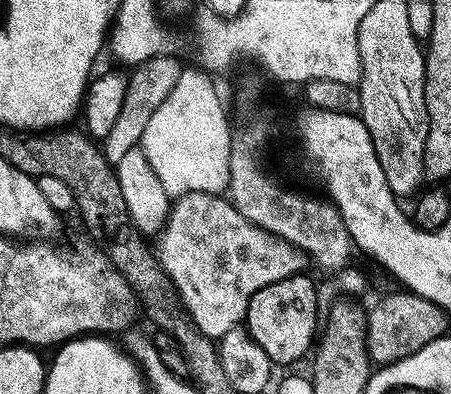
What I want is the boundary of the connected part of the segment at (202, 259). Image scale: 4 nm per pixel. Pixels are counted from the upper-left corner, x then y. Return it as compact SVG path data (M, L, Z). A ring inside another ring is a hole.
M184 194L171 202L168 220L154 249L179 304L202 335L222 338L248 316L252 296L278 279L297 276L305 254L260 229L232 206L227 196Z

